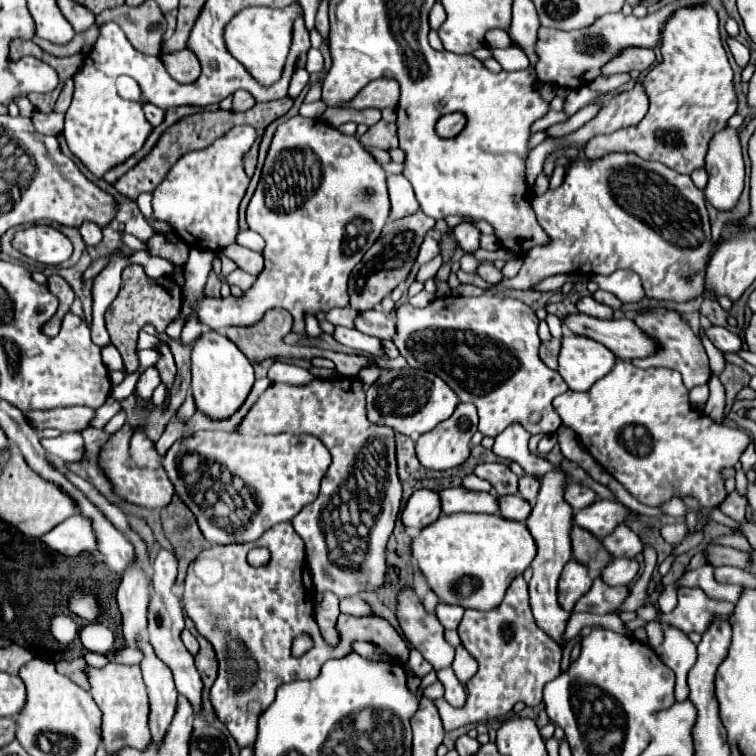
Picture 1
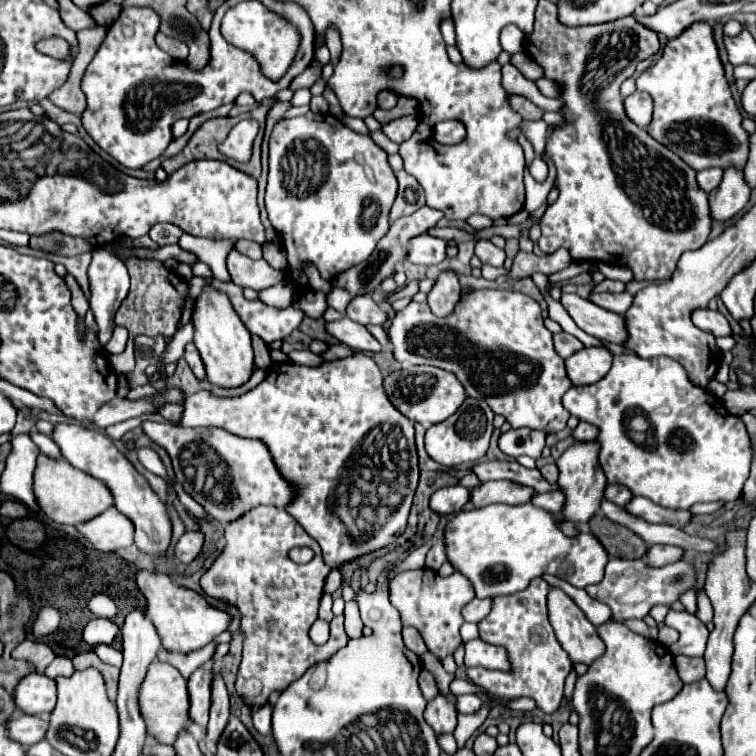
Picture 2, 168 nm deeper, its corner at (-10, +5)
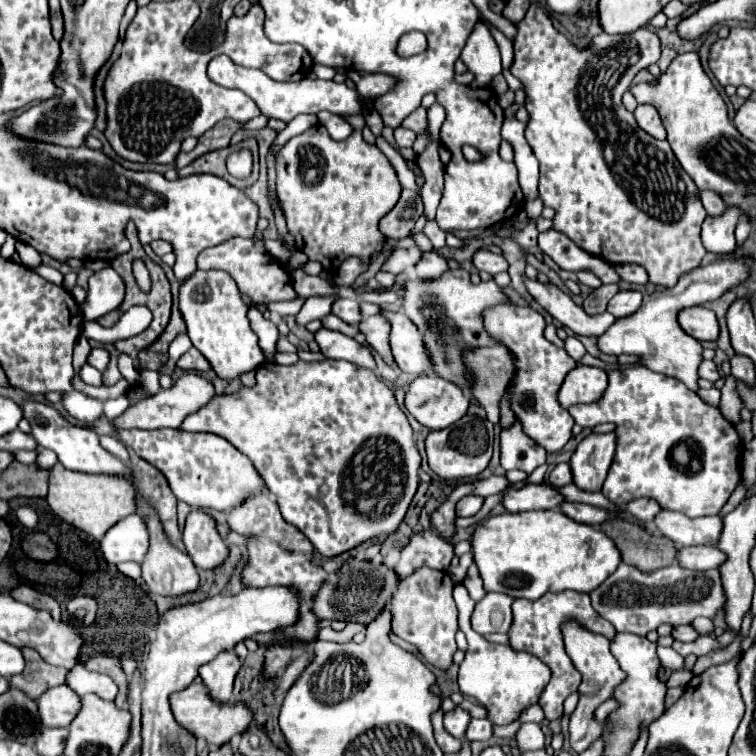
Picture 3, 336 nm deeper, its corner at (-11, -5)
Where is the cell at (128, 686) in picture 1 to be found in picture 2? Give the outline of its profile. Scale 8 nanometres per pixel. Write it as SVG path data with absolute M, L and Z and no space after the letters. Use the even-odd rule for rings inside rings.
M153 662L149 666L147 678L141 684L139 708L147 722L149 736L155 738L159 744L173 744L175 738L179 736L179 730L183 730L183 726L187 726L187 728L191 726L187 680L181 676L181 672L175 666L163 664L163 662Z

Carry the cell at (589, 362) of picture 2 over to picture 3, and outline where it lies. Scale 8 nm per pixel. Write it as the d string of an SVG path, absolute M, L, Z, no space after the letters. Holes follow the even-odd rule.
M578 364L574 370L568 372L560 388L558 400L562 402L564 408L580 402L594 402L604 394L606 386L608 386L608 376L602 368Z

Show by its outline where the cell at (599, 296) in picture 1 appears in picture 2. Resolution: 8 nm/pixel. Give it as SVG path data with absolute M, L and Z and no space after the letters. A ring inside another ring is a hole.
M607 278L593 288L593 292L623 292L623 290L625 290L623 282L619 282L619 280L607 280Z

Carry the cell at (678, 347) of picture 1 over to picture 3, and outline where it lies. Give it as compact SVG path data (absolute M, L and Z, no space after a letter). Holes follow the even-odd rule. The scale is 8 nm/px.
M740 256L740 258L718 258L712 260L706 266L692 268L684 276L680 276L678 284L672 288L656 290L652 294L646 294L642 300L642 306L636 314L626 316L616 320L604 336L598 338L598 346L606 354L630 354L638 356L640 364L654 370L662 372L666 376L682 380L692 392L698 392L698 366L704 360L702 358L702 344L696 338L690 338L678 324L678 312L690 306L700 306L712 300L718 300L722 294L728 290L736 288L738 284L746 282L750 272L752 272L752 260L750 256Z

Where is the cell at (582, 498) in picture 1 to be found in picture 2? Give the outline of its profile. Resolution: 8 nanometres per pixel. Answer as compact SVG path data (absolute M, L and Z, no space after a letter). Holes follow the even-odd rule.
M609 484L605 488L605 498L615 502L615 504L619 504L619 506L625 506L627 502L631 502L633 494L631 494L631 490L627 490L627 486L611 486Z

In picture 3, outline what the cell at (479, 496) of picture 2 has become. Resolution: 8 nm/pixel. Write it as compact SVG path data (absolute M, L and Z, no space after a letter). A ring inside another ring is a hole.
M528 484L518 490L508 490L500 504L508 512L526 512L526 510L558 510L564 498L550 486Z

